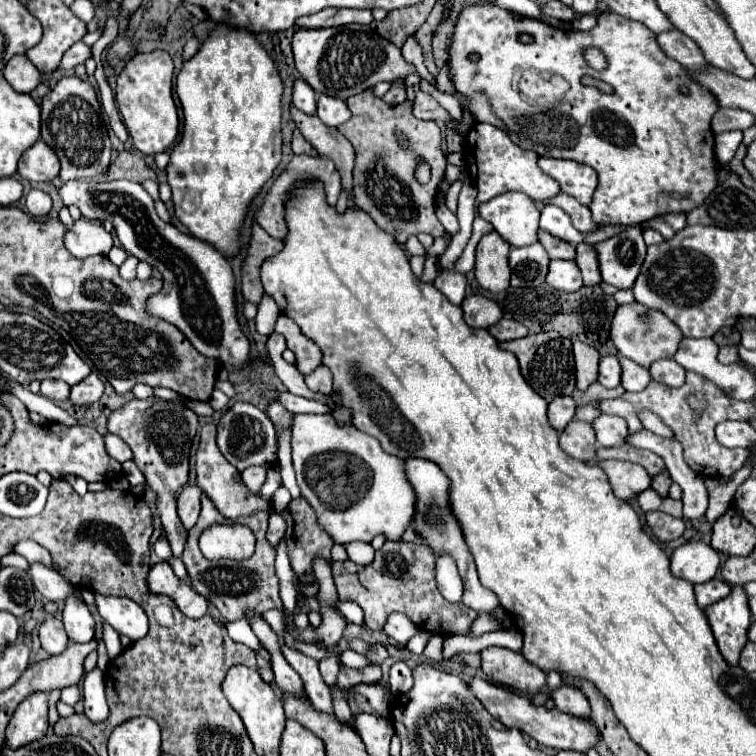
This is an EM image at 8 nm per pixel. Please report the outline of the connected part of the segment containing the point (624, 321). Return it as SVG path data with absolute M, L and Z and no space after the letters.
M632 301L628 305L618 305L618 309L612 317L610 337L620 355L632 359L634 363L638 363L642 367L648 367L652 361L674 357L674 353L682 341L682 331L662 311L650 309L638 301Z

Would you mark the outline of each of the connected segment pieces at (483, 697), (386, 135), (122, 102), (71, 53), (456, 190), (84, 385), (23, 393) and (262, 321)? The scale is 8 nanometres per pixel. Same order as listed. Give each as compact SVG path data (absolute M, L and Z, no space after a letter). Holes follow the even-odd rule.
M474 677L472 683L470 683L470 689L474 691L474 695L480 699L480 703L486 707L486 711L494 719L502 721L508 727L518 727L522 733L536 739L540 745L586 753L588 749L594 749L598 745L598 741L600 741L600 733L598 733L592 719L588 721L588 719L582 719L582 717L574 717L574 715L562 713L556 707L536 707L524 695L516 695L506 687L484 681L482 677Z
M370 89L354 95L354 97L348 97L346 99L350 111L352 111L352 117L350 121L346 121L344 125L338 127L338 131L354 145L356 149L356 167L354 167L354 189L352 189L352 201L356 207L360 207L362 211L366 211L376 223L378 227L382 227L384 231L392 233L396 237L396 241L400 245L406 243L408 237L412 235L418 235L418 233L430 233L432 237L440 237L444 233L442 229L442 223L434 217L434 197L436 197L436 191L438 191L438 183L440 179L444 177L444 171L446 171L446 155L442 153L440 149L440 143L442 143L442 133L440 133L440 127L434 123L434 121L420 121L412 115L412 103L410 101L404 101L402 105L386 105L382 99L374 97L374 93ZM396 131L402 131L408 141L410 141L410 149L402 149L394 137ZM416 157L422 157L430 163L432 167L432 179L430 183L426 185L420 185L416 183L414 179L414 167L416 167Z
M166 51L136 53L116 75L116 105L122 121L134 141L134 147L146 155L166 151L178 137L178 113L172 99L172 59Z
M78 41L78 43L74 43L74 45L64 53L62 63L60 63L60 69L70 71L70 69L74 69L76 65L84 63L90 55L92 55L92 53L90 53L90 47L88 47L88 45L84 45L82 41Z
M457 181L452 184L446 192L446 206L455 214L457 212L458 196L462 188L462 184L462 182Z
M90 373L90 377L86 377L86 381L80 381L78 385L74 385L70 389L70 401L74 405L90 405L90 403L98 401L102 393L104 393L104 383L98 379L96 373Z
M6 379L8 389L26 405L28 411L32 413L40 413L42 417L46 417L48 421L56 421L56 423L64 423L64 425L74 425L78 423L74 417L70 417L62 407L58 407L56 403L52 403L50 399L42 397L42 395L34 395L28 391L28 387L22 387L18 383L14 383L12 379Z
M266 297L258 303L258 315L256 315L256 331L262 335L272 335L274 333L274 325L278 319L278 307L274 305L272 297Z

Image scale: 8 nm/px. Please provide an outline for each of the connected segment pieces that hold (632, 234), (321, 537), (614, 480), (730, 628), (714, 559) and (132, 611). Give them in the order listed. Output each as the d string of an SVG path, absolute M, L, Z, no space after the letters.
M638 225L626 227L622 233L596 243L594 249L598 253L602 281L618 289L632 289L646 255L642 229Z
M304 497L292 499L290 505L282 511L282 517L288 523L286 533L288 559L298 579L304 575L314 575L312 569L314 557L322 557L332 565L330 557L332 541L330 537L326 537L326 533L322 533L322 529L318 529L314 511L310 509Z
M596 461L596 465L608 475L612 491L616 497L630 501L640 491L648 489L652 479L648 477L646 469L636 463L626 461Z
M732 587L728 597L724 597L714 605L708 605L704 613L710 621L710 629L714 633L722 657L732 667L738 665L740 651L748 641L746 631L750 627L750 609L744 589Z
M688 541L680 545L670 559L672 573L694 585L710 581L716 575L718 567L720 567L718 553L702 541Z
M96 593L96 607L100 611L100 617L110 623L120 635L126 635L130 641L146 637L148 619L144 609L136 601L128 597L106 597Z

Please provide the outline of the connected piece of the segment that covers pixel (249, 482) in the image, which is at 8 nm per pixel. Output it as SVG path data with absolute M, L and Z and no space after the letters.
M251 466L241 472L242 482L252 493L258 493L258 487L266 479L266 469L262 466Z

